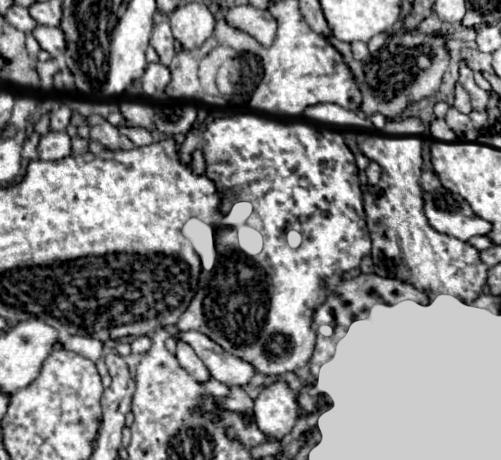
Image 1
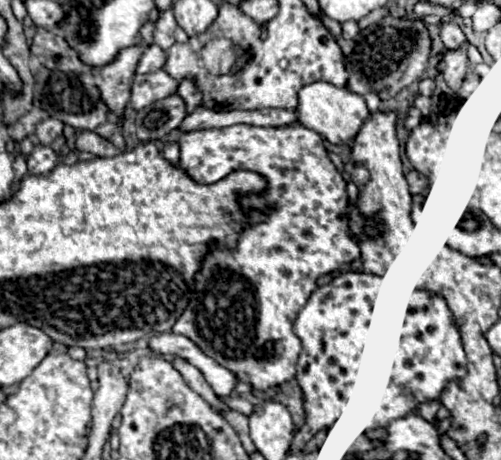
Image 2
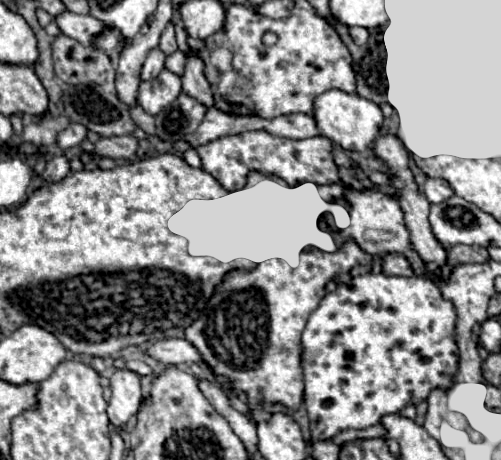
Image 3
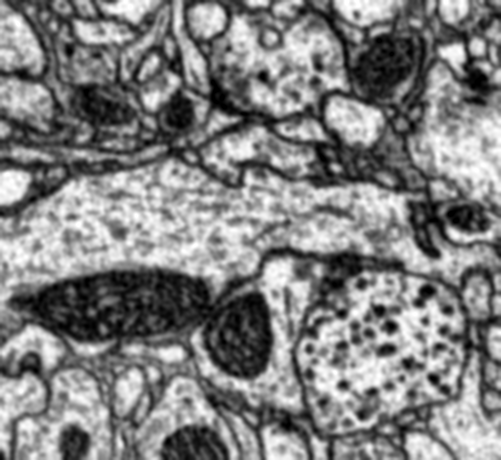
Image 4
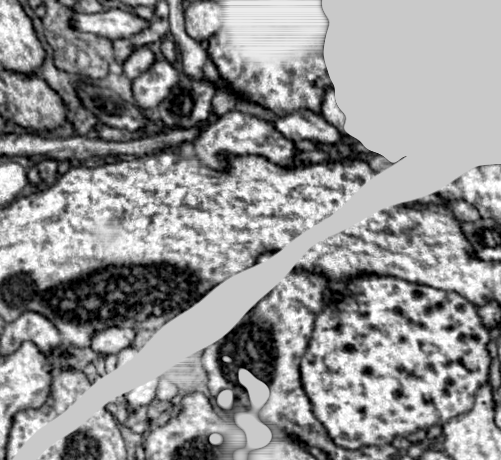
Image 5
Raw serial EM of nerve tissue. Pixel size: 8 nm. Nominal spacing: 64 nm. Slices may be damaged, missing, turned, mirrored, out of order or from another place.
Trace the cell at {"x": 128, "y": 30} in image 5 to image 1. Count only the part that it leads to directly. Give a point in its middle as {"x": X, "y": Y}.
{"x": 50, "y": 38}

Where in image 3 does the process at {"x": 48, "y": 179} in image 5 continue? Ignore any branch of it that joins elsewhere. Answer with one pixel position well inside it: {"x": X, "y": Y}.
{"x": 57, "y": 166}

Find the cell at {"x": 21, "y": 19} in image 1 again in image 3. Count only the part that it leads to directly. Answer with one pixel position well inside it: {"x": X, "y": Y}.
{"x": 49, "y": 3}

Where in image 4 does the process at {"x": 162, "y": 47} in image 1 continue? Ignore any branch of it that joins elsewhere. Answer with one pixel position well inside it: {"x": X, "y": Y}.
{"x": 170, "y": 51}

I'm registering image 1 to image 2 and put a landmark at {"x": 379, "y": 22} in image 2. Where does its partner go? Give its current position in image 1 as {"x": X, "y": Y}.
{"x": 388, "y": 44}

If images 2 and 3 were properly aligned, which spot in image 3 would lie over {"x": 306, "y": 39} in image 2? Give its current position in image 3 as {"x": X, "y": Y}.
{"x": 316, "y": 44}

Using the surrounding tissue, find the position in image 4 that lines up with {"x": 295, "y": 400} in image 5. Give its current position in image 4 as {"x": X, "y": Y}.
{"x": 287, "y": 390}

